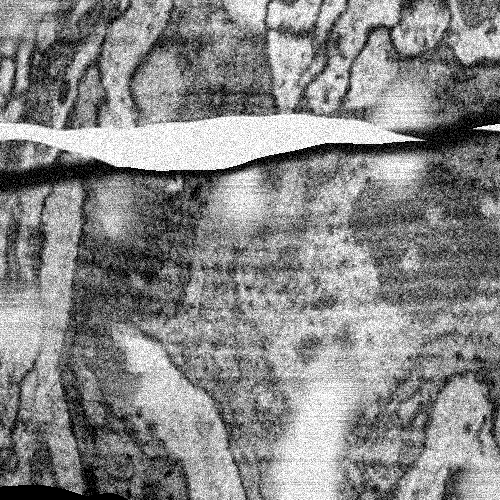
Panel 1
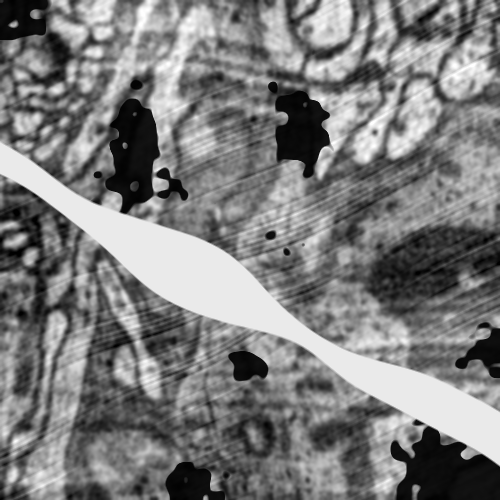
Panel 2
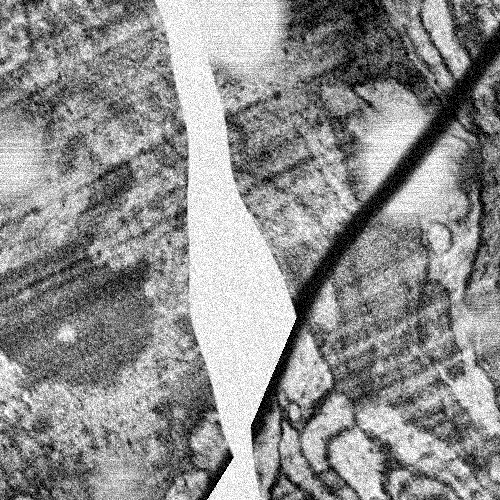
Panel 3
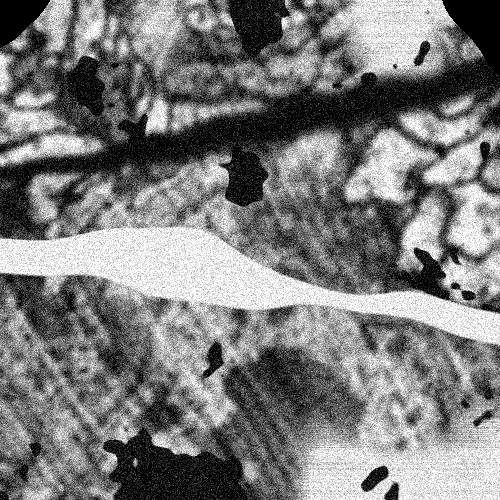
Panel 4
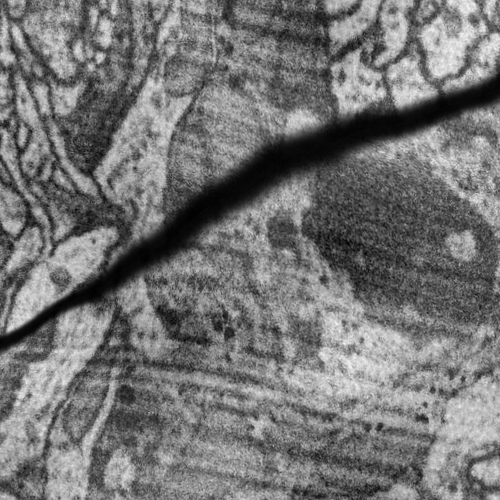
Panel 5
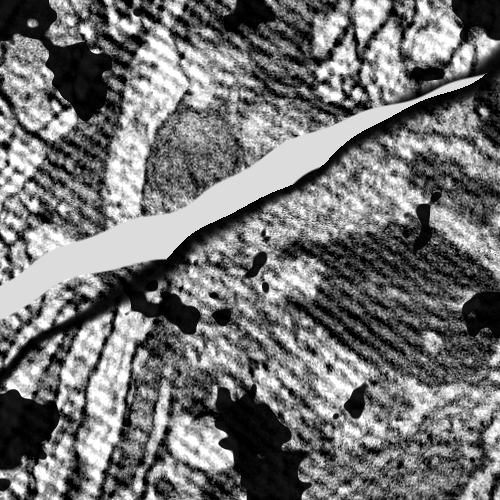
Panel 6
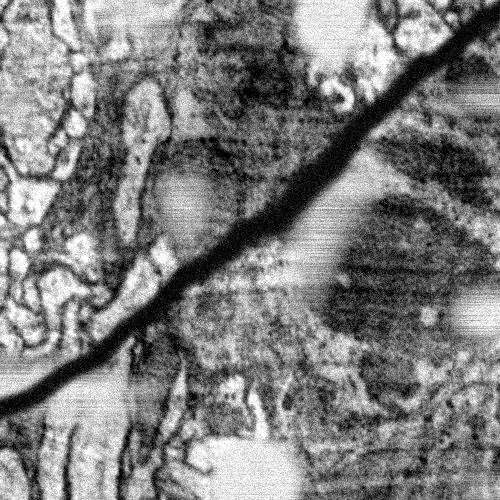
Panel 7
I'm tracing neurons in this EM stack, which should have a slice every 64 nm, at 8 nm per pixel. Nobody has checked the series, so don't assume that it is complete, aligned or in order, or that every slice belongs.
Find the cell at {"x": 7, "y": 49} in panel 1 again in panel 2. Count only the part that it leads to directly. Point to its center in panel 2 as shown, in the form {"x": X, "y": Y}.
{"x": 56, "y": 89}

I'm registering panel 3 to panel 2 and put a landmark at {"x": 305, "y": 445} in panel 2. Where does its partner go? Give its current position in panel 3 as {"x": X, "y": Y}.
{"x": 140, "y": 147}

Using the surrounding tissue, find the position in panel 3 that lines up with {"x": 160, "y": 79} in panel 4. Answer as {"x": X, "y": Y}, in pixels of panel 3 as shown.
{"x": 499, "y": 164}

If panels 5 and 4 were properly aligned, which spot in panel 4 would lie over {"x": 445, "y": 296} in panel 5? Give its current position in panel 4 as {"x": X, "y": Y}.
{"x": 282, "y": 491}

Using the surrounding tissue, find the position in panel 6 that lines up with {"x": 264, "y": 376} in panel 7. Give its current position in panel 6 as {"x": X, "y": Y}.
{"x": 261, "y": 380}

